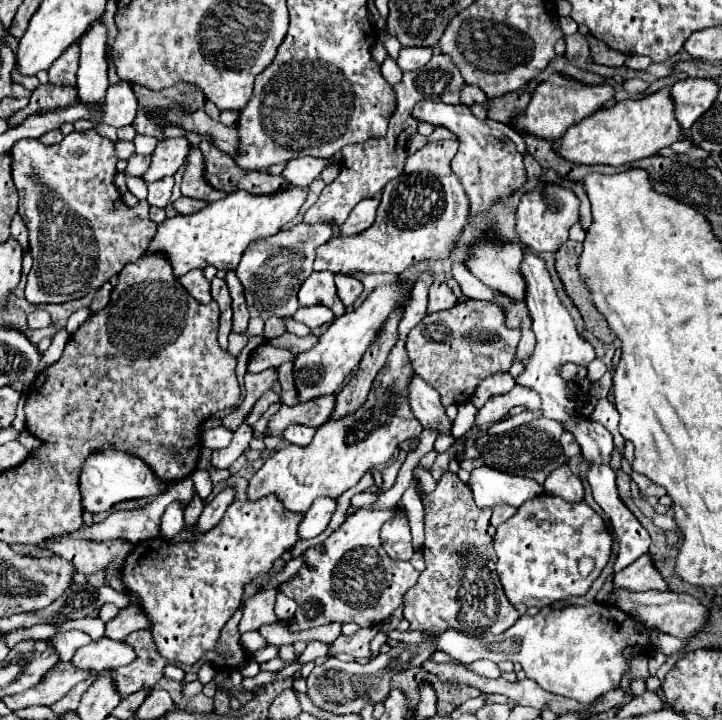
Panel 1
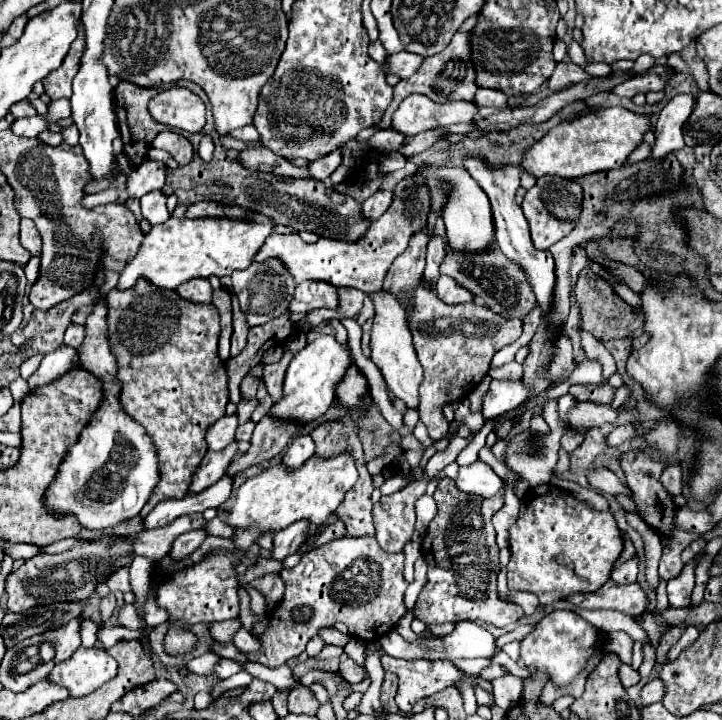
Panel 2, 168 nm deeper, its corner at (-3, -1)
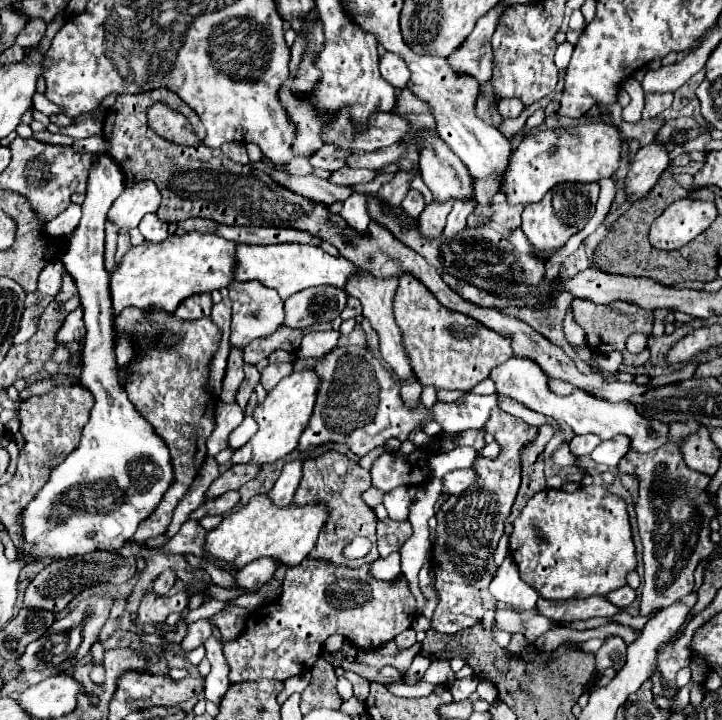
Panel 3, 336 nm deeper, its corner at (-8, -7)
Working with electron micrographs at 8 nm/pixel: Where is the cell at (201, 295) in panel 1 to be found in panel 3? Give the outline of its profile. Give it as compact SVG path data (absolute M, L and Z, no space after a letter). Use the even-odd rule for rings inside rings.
M196 294L196 296L190 296L188 300L184 300L184 304L180 304L180 308L176 308L174 316L178 320L198 320L198 318L210 316L210 308L212 308L210 294Z

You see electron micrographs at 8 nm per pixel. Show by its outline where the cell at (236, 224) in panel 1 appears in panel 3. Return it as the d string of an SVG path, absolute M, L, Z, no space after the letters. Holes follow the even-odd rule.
M188 232L184 236L168 236L160 244L140 244L130 248L118 268L110 272L110 296L114 318L124 308L138 308L146 314L154 308L172 314L182 300L200 292L212 292L232 282L236 244L214 234Z

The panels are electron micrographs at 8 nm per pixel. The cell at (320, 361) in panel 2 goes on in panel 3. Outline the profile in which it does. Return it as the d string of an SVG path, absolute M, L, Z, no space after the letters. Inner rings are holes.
M304 368L300 372L292 372L290 376L280 380L276 384L276 388L272 388L272 392L268 392L266 398L256 404L256 410L252 412L252 416L258 424L258 430L248 440L248 444L234 450L230 462L232 464L258 464L258 466L262 466L262 464L276 462L276 460L284 458L286 454L290 454L296 448L298 438L312 416L318 384L320 384L318 376L308 368Z

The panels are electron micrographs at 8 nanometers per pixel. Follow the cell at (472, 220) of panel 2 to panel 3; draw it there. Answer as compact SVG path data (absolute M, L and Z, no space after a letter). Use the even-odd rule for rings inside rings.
M416 130L412 142L414 146L420 148L420 162L418 162L420 176L438 202L444 202L448 198L464 200L464 198L474 196L472 178L468 176L468 168L462 164L462 160L458 160L458 156L448 148L448 144L444 144L432 130Z

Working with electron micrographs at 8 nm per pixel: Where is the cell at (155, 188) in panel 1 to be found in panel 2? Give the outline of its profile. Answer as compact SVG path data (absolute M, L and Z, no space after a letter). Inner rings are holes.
M163 190L145 194L141 198L141 212L143 212L143 218L147 218L153 226L165 222L171 216L167 210L167 194L163 194Z

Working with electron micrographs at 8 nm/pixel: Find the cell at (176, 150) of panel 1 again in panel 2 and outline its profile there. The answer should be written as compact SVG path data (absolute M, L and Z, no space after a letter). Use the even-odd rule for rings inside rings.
M145 160L127 178L129 198L141 198L151 190L159 190L167 178L167 164L159 160Z

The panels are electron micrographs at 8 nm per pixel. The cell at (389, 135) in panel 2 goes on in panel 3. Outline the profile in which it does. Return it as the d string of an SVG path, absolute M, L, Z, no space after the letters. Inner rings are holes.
M325 144L309 160L313 168L321 168L327 171L334 171L346 165L346 152L334 146Z

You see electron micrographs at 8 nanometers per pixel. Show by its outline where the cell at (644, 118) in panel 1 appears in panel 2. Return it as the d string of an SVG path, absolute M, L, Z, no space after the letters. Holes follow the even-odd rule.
M623 106L603 108L593 114L585 114L577 120L565 120L549 130L537 144L525 152L523 168L533 176L555 174L563 178L579 178L591 172L621 168L631 152L643 142L643 136L651 130L653 122L647 114L635 114Z

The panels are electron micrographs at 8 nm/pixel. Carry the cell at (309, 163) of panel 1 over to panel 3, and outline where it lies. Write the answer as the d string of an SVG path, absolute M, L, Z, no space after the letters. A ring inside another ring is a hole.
M340 168L336 172L332 172L330 182L334 184L344 184L344 186L356 186L356 184L366 184L376 176L376 172L372 170L352 170L352 168Z

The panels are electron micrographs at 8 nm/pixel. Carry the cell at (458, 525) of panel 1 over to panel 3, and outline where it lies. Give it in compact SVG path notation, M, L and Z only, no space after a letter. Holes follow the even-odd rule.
M502 410L490 414L484 430L494 434L496 442L500 444L498 456L494 460L478 456L474 460L474 470L480 480L476 480L468 492L450 496L436 514L438 536L430 564L436 574L436 592L440 602L432 616L432 628L442 634L456 634L478 624L484 612L492 610L496 604L488 590L488 584L496 574L492 556L500 536L504 534L504 520L508 518L520 488L520 452L538 436L538 426L528 426L520 418L514 418Z

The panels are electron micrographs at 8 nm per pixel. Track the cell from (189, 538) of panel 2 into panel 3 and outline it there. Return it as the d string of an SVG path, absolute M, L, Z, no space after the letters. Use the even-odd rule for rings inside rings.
M166 570L164 574L160 574L154 582L154 592L160 594L160 596L166 596L170 592L170 588L174 586L174 580L176 580L176 574L172 570Z

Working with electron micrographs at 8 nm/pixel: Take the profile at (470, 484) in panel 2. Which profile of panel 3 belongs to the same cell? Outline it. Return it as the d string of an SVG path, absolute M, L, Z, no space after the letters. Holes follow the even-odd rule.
M472 468L454 470L442 478L442 494L462 494L476 482L476 472Z

